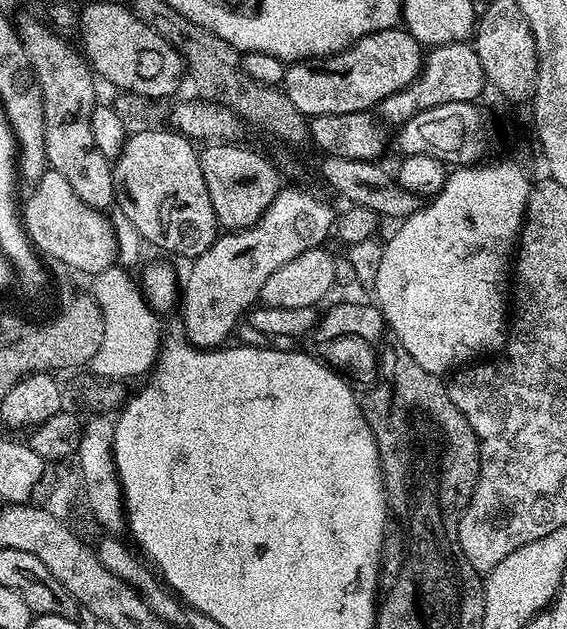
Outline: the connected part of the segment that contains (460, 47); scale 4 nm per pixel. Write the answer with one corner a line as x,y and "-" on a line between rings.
451,42
445,46
431,47
419,78
405,90
389,96
387,105
405,106
408,112
416,112
426,106
441,106
451,102
476,102
484,86
486,87
484,65
478,58
475,45
468,42

